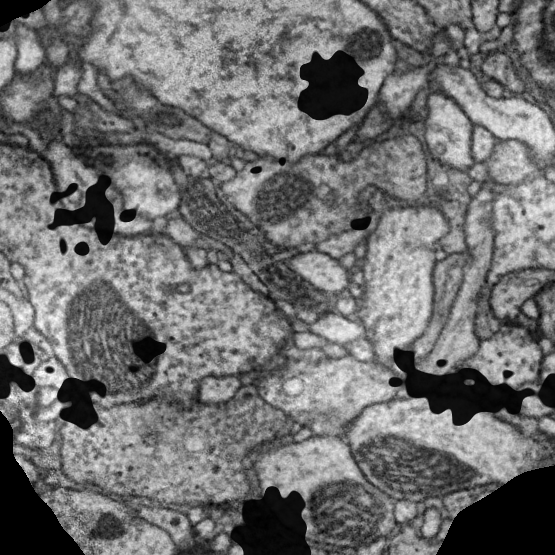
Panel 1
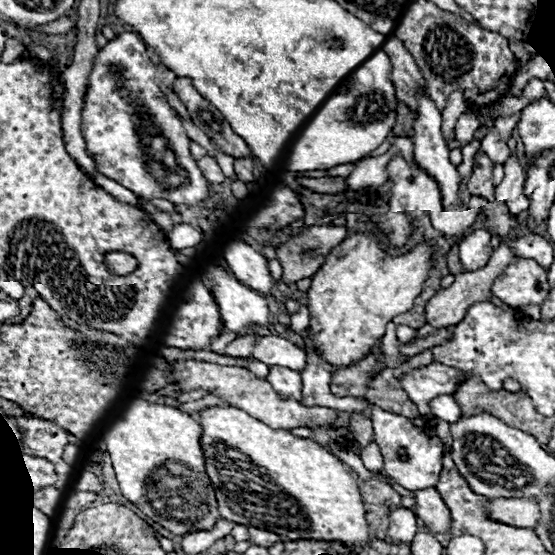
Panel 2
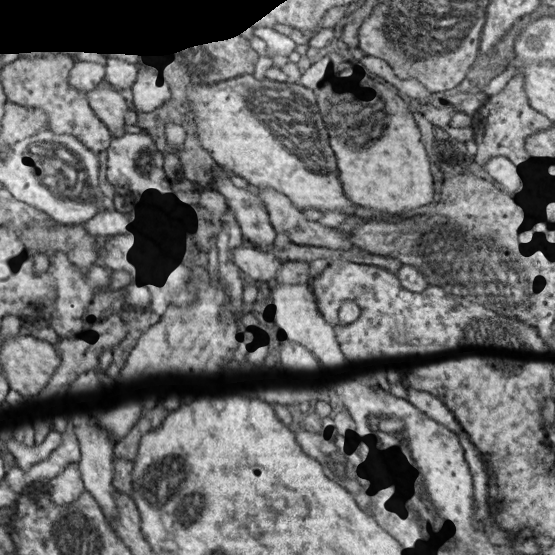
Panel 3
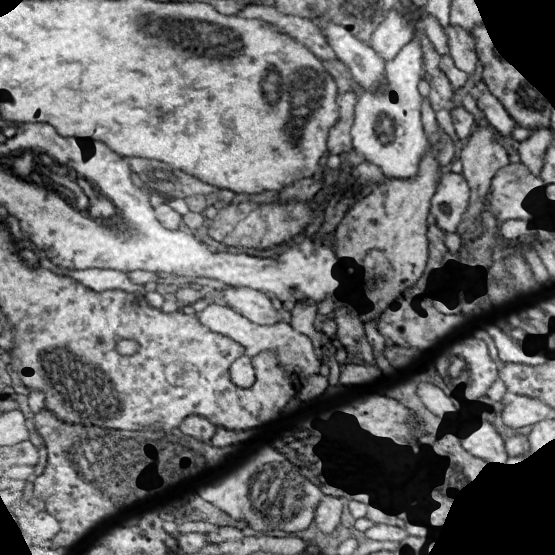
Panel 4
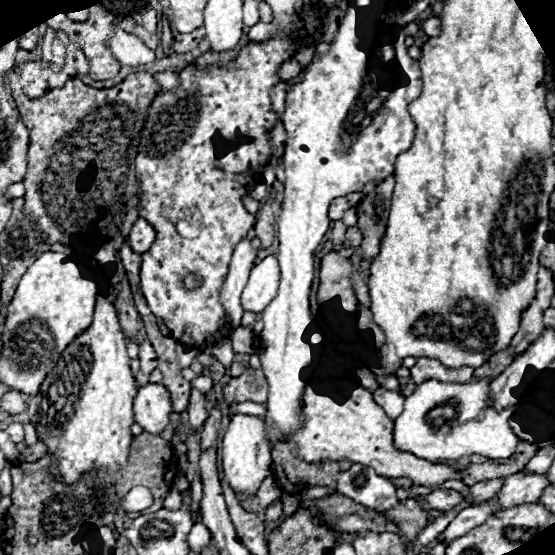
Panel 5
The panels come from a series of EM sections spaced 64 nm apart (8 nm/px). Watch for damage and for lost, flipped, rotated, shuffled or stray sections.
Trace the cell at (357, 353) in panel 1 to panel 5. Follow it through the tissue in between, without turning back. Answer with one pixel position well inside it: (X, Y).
(152, 404)

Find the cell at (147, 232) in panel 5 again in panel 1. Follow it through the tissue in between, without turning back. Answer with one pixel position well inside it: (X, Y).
(214, 391)

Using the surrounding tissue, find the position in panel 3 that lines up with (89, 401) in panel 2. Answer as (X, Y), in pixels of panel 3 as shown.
(498, 232)

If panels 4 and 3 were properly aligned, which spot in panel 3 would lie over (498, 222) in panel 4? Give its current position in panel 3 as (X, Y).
(52, 346)

